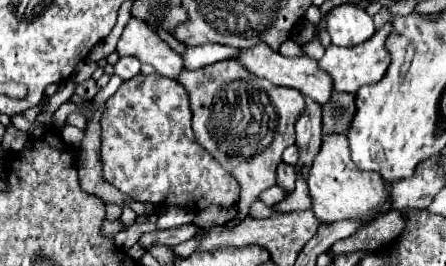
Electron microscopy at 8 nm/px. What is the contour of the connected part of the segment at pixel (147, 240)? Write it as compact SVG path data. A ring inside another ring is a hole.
M179 225L179 227L171 227L171 229L163 229L163 231L151 231L151 233L143 233L139 237L139 245L143 249L149 249L151 245L169 245L175 247L187 239L191 239L197 231L197 225Z

